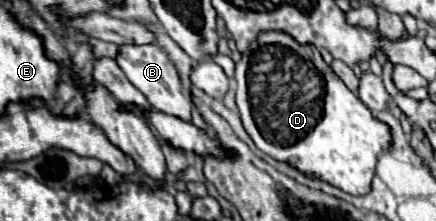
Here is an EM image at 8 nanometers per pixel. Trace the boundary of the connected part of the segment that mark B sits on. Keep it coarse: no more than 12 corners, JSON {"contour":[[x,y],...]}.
{"contour":[[122,44],[116,64],[154,110],[190,120],[192,102],[158,44]]}

